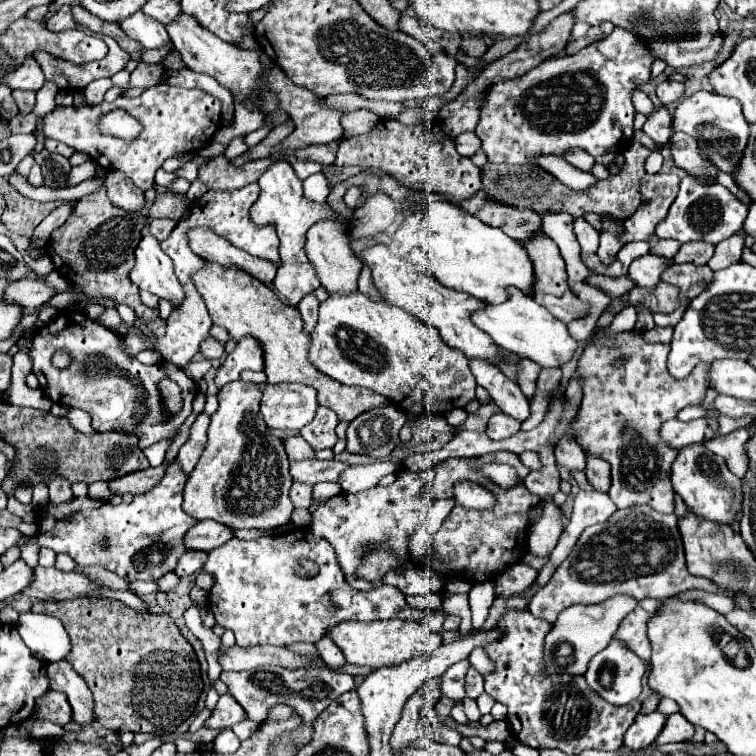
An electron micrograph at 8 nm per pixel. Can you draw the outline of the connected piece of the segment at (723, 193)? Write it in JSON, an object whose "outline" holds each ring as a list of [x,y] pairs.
{"outline":[[[687,175],[681,179],[681,189],[669,209],[669,217],[665,217],[665,221],[661,221],[661,225],[657,225],[655,233],[661,239],[677,239],[679,243],[695,241],[695,239],[717,243],[717,241],[731,237],[733,233],[737,233],[743,227],[747,209],[749,207],[743,201],[739,201],[727,187],[723,187],[719,183],[701,185],[697,179]]]}

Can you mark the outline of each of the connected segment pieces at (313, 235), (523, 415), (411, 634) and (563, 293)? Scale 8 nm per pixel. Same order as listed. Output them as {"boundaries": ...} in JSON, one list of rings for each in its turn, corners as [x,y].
{"boundaries":[[[[329,219],[329,221],[317,221],[307,231],[307,257],[315,265],[315,271],[321,279],[321,285],[327,287],[329,293],[351,293],[357,289],[357,277],[363,269],[361,261],[353,253],[353,247],[349,245],[351,237],[347,233],[347,221],[345,219]]],[[[469,359],[469,367],[477,383],[489,391],[491,399],[501,411],[519,421],[525,421],[529,417],[529,401],[521,393],[519,385],[511,381],[495,363],[489,363],[485,359]]],[[[343,621],[341,625],[335,625],[329,629],[327,637],[335,641],[335,645],[343,651],[347,663],[363,665],[371,669],[379,667],[393,667],[399,663],[405,663],[417,655],[425,655],[435,651],[441,645],[441,635],[433,633],[427,625],[417,621]]],[[[541,235],[541,237],[533,237],[533,241],[523,241],[521,245],[525,247],[525,251],[533,263],[533,273],[535,273],[535,281],[533,281],[533,289],[531,289],[533,299],[563,323],[569,323],[577,317],[583,317],[587,313],[587,305],[583,301],[577,301],[573,297],[573,293],[569,291],[565,261],[559,255],[557,245],[553,245],[553,239],[547,235]]]]}

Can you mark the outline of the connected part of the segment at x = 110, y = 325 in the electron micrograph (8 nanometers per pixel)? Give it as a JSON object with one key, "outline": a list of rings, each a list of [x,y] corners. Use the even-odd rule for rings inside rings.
{"outline":[[[105,309],[105,311],[103,311],[103,315],[97,319],[97,323],[105,325],[107,329],[117,329],[123,321],[121,321],[121,317],[119,317],[117,309]]]}

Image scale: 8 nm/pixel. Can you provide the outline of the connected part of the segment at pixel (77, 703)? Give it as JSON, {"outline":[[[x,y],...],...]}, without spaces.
{"outline":[[[57,661],[47,665],[51,687],[55,691],[63,691],[69,699],[69,705],[73,709],[73,723],[75,725],[87,725],[95,721],[93,713],[93,693],[89,685],[85,685],[85,679],[69,665],[69,661]]]}

